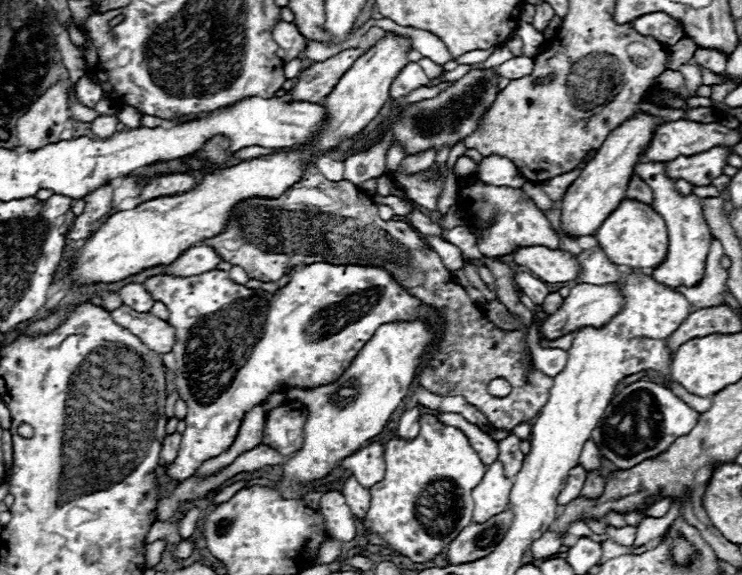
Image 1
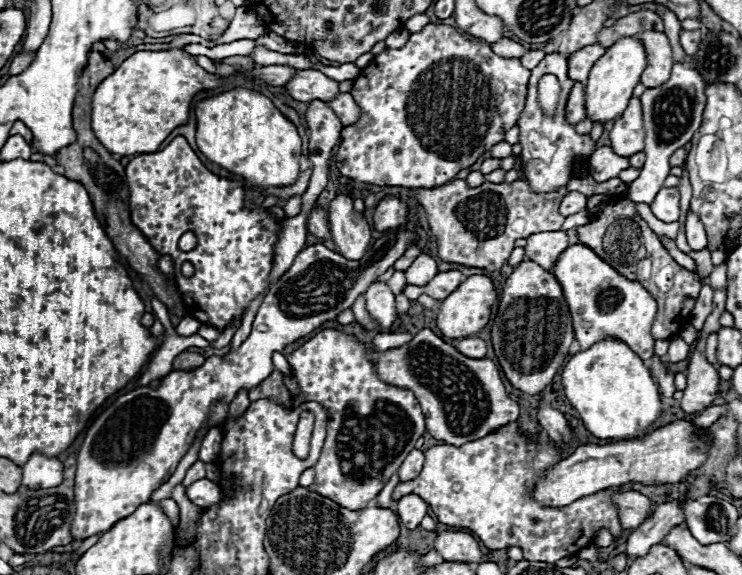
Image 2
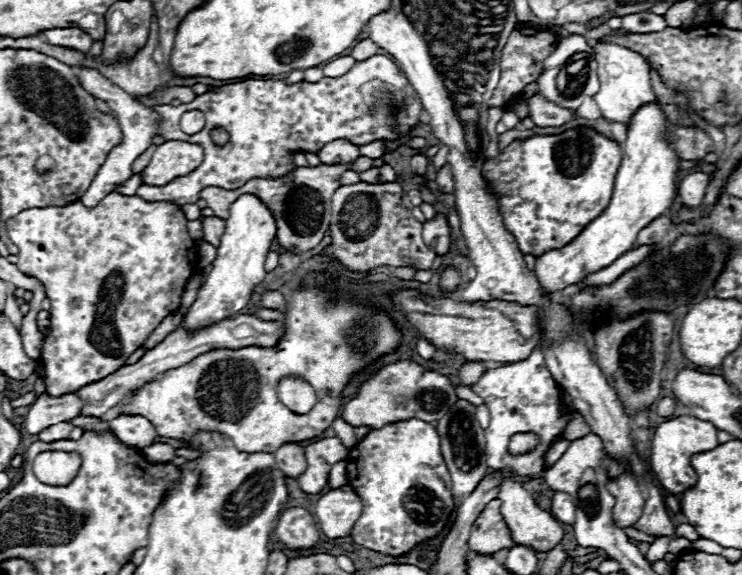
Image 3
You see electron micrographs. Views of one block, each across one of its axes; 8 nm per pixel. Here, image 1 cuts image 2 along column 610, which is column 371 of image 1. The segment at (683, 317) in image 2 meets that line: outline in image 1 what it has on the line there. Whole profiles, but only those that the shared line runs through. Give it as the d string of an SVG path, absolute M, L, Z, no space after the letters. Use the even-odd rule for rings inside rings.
M308 164L304 170L304 176L292 184L280 198L250 198L244 202L238 202L230 214L230 222L224 232L206 238L200 242L202 246L214 248L222 260L240 266L246 270L250 278L256 278L260 282L276 282L290 274L294 266L308 266L314 262L330 262L330 264L358 264L358 266L380 266L388 274L394 276L398 284L402 284L412 296L420 300L424 306L436 308L440 314L444 314L450 322L450 328L444 328L430 358L426 360L424 368L418 372L418 382L428 388L430 392L438 396L464 396L464 400L472 406L476 406L494 428L512 430L520 422L530 422L540 408L548 400L548 390L552 386L552 378L534 370L526 370L526 366L520 362L520 332L506 332L496 328L490 320L486 320L486 314L470 300L470 294L454 282L452 272L442 264L442 258L436 254L434 248L430 248L424 238L420 238L420 232L412 228L408 222L402 220L382 220L378 216L376 204L372 198L356 188L348 180L330 182L324 180L324 176L318 172L314 164ZM246 244L250 244L254 250L260 250L262 254L250 254L246 252ZM524 374L530 378L530 382L524 382ZM494 378L504 378L512 384L516 390L524 392L510 392L504 398L494 398L486 392L488 384Z

